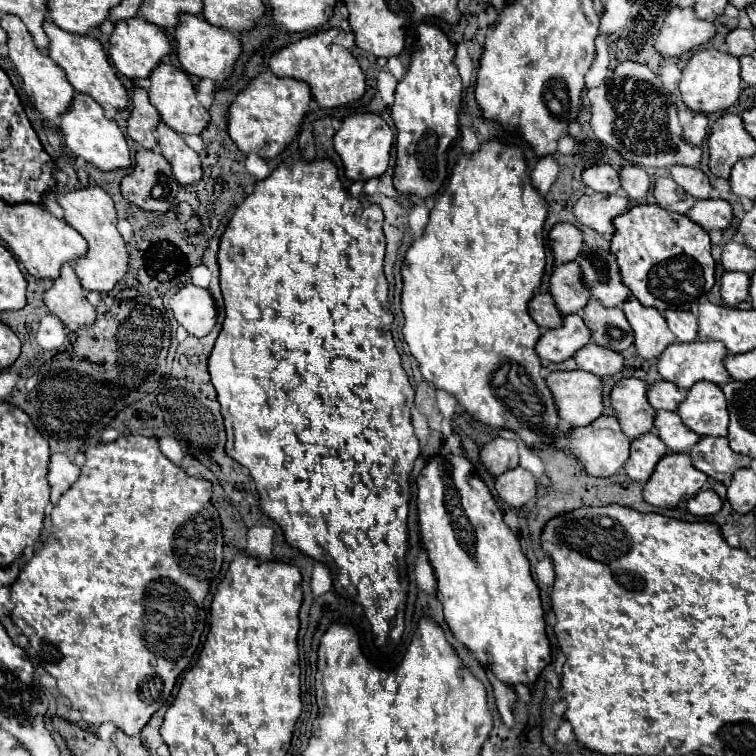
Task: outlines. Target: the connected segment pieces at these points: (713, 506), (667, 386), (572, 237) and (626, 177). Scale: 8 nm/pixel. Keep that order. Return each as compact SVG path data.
M703 488L699 494L695 494L695 498L689 498L687 502L689 512L695 516L713 516L721 510L721 506L721 498L709 488Z
M661 380L661 382L649 386L647 398L655 410L675 412L679 408L679 404L685 400L685 392L681 388L677 388L673 382Z
M569 222L555 224L553 230L549 232L549 246L559 264L571 262L579 256L583 248L583 232Z
M627 164L621 168L619 176L621 176L621 188L627 192L627 196L631 200L635 200L635 202L645 200L649 188L651 188L651 178L645 172L645 168Z

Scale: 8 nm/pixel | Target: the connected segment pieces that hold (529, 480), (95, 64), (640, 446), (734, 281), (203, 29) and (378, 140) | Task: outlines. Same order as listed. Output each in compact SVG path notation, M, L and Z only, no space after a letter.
M517 466L495 478L495 490L503 504L521 508L535 496L535 478L531 472Z
M45 22L45 34L49 36L51 44L49 44L49 58L61 66L67 74L67 80L71 82L71 86L81 92L91 96L95 102L99 102L101 106L109 104L117 110L125 110L129 104L129 94L125 90L125 86L121 84L121 80L117 78L117 70L111 66L105 48L101 46L101 42L97 38L79 38L77 34L65 32L59 26L55 26L53 22Z
M647 432L631 442L631 456L623 466L627 476L635 482L645 484L653 474L655 464L667 454L667 446L655 432Z
M725 272L721 276L721 296L727 306L737 306L749 296L751 276L745 272Z
M183 14L179 18L175 40L177 40L177 56L179 56L183 70L191 76L209 78L213 82L225 82L231 76L233 66L241 54L241 40L239 38L235 38L225 28L211 26L205 18L199 18L193 14Z
M355 114L341 122L339 132L333 138L333 146L341 156L345 176L353 182L367 182L371 178L381 176L389 166L389 152L393 144L393 132L385 124L385 120L377 114Z

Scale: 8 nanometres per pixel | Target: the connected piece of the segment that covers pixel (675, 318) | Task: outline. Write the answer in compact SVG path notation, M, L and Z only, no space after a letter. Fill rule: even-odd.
M667 310L663 312L671 332L677 342L693 342L697 338L697 318L685 310Z

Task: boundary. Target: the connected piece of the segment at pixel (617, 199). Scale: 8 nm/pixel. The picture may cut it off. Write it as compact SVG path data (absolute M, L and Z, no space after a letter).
M585 194L575 204L577 222L593 228L601 234L613 234L613 218L625 214L631 208L627 196L621 194Z

